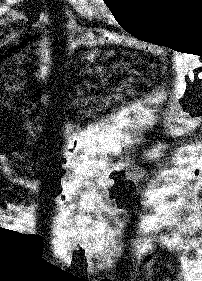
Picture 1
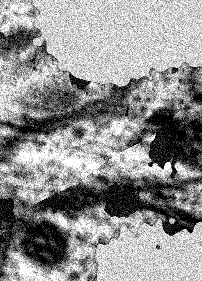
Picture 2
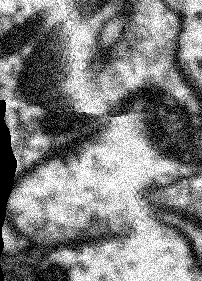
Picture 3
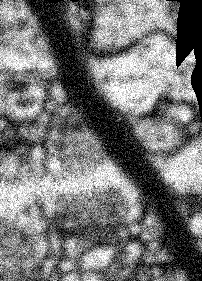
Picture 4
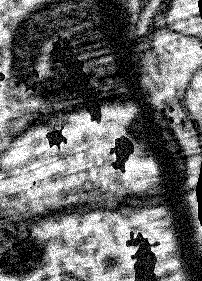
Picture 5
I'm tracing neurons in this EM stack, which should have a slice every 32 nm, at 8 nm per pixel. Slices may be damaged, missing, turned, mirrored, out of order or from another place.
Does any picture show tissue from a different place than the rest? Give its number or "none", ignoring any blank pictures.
4

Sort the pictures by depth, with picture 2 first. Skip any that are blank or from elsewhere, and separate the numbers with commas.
2, 3, 1, 5

